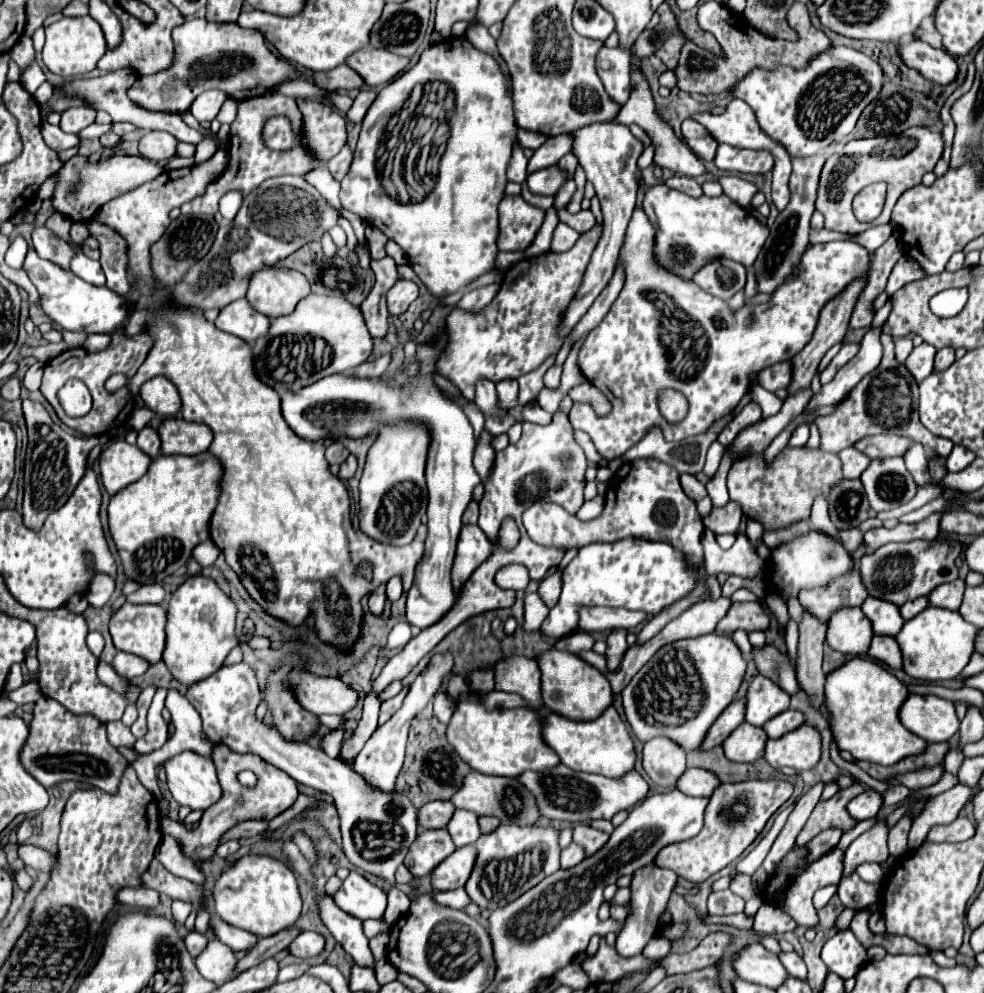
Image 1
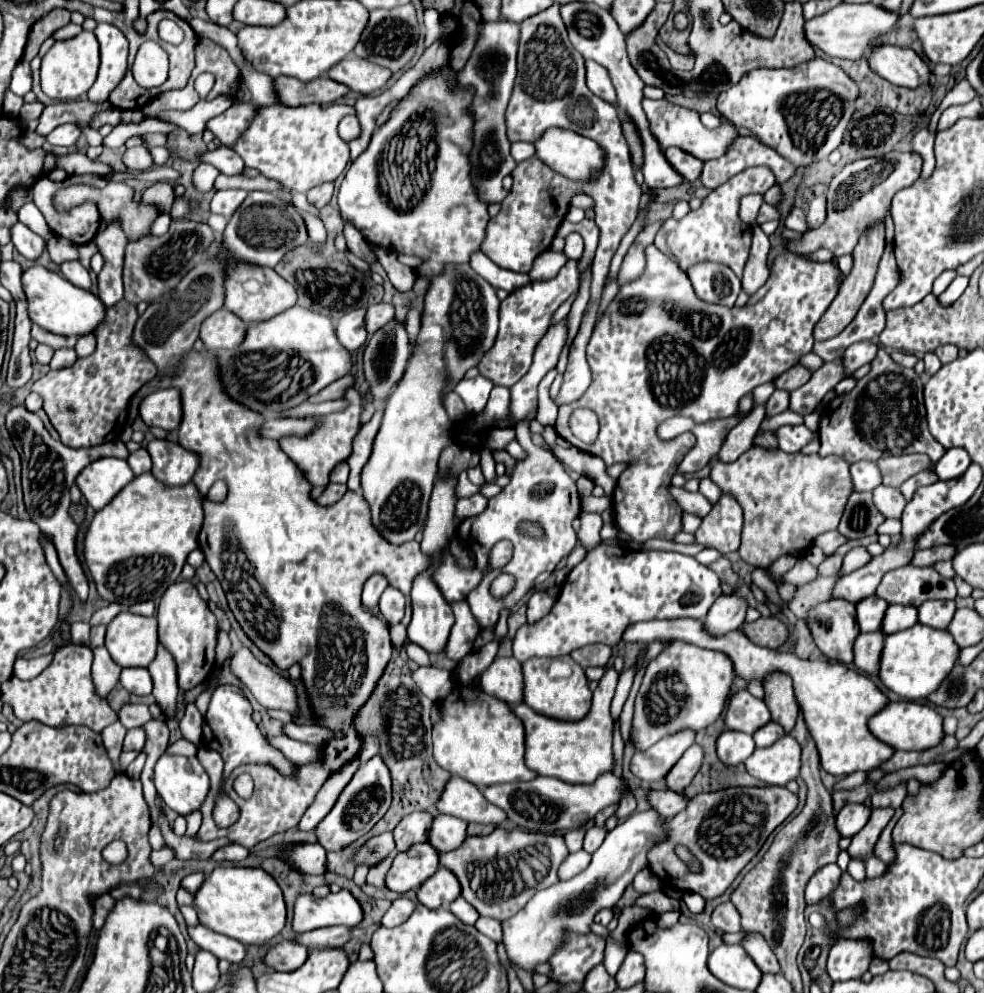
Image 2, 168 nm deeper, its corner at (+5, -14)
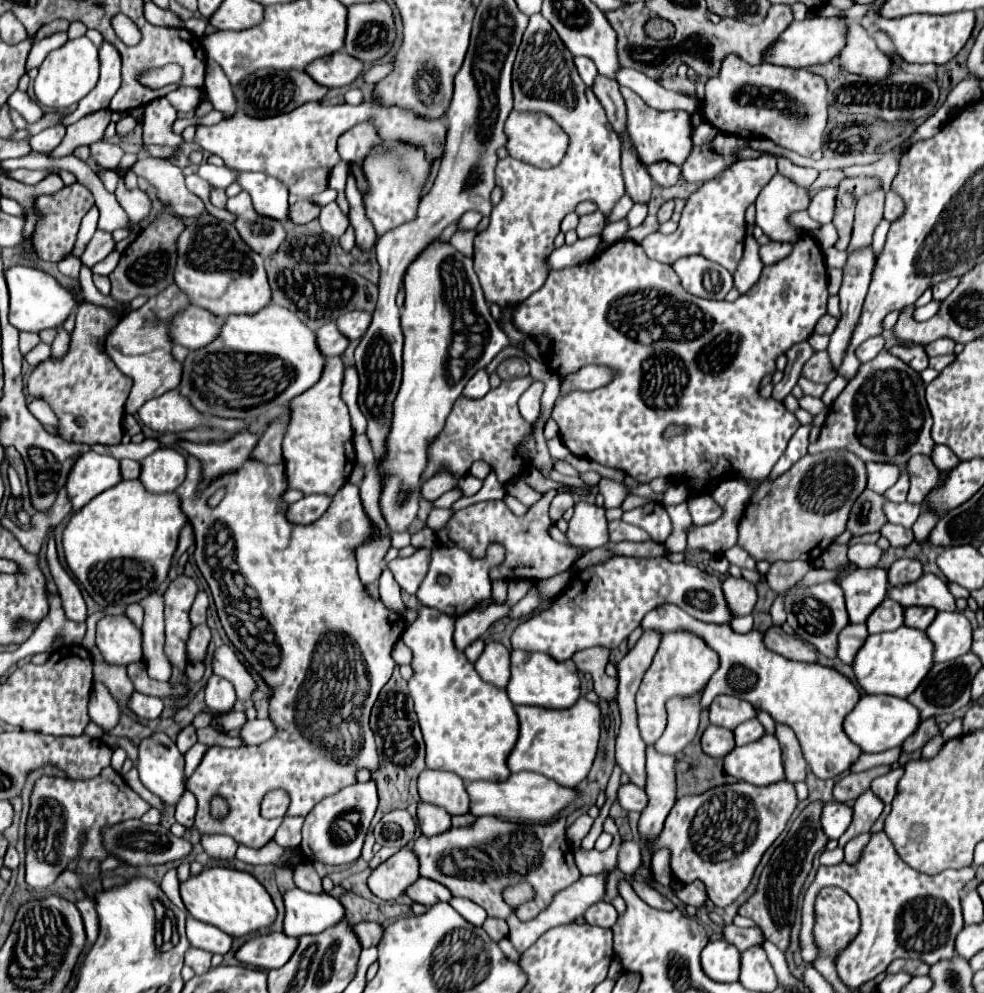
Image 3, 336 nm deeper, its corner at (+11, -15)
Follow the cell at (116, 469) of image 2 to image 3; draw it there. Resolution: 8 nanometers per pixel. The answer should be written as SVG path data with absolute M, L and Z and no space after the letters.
M85 452L73 464L67 478L67 496L71 500L73 510L83 508L91 498L115 486L119 480L121 480L119 460L107 454Z

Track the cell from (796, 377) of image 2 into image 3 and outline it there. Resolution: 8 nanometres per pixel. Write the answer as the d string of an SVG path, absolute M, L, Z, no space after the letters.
M827 350L815 352L807 360L807 364L803 366L803 376L809 378L811 382L819 382L819 384L829 384L837 376L837 372L833 372L833 368L829 368Z

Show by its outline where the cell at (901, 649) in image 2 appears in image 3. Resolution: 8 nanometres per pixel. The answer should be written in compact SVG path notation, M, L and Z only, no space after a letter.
M905 626L887 634L869 636L861 646L861 650L855 654L851 664L857 684L867 694L889 694L897 698L907 698L919 686L919 682L925 678L931 666L933 666L933 644L927 640L925 632Z

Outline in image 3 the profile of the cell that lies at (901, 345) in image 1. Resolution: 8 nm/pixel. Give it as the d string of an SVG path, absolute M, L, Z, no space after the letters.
M895 344L891 348L893 354L897 354L905 364L909 364L913 370L917 372L923 372L929 364L929 358L927 358L927 352L923 346L917 346L917 344L911 344L911 346L903 346L903 344Z

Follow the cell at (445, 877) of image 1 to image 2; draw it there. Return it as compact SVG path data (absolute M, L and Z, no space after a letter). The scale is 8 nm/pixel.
M441 867L431 879L427 879L417 889L419 903L429 909L449 907L459 895L461 895L461 887L459 881L455 879L455 873L447 871L445 867Z

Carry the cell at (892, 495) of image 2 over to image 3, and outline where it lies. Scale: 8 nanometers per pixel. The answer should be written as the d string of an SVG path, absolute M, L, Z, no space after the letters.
M887 502L885 504L885 516L889 518L891 524L901 524L905 528L911 528L919 516L919 510L921 506L919 504L909 504L909 502L903 502L903 504L895 504L895 502Z

